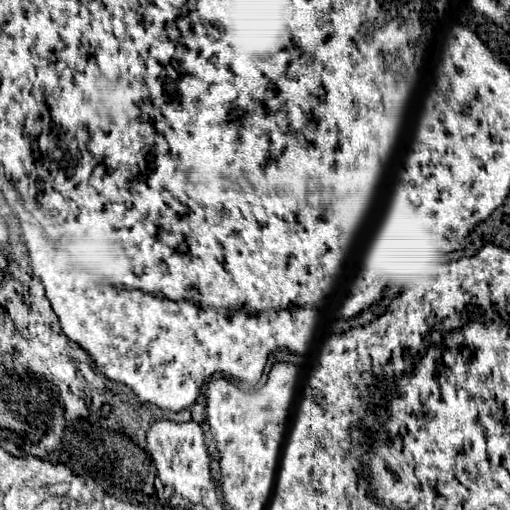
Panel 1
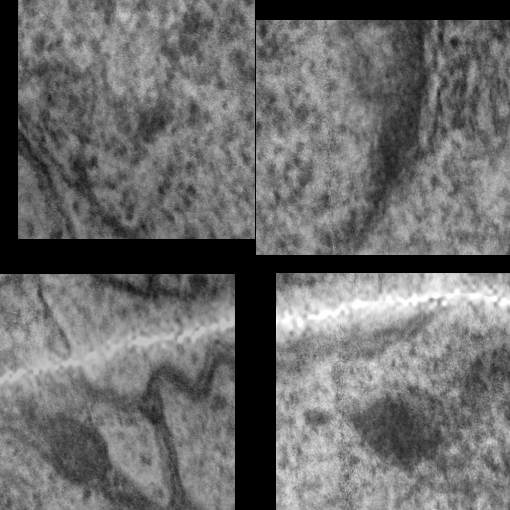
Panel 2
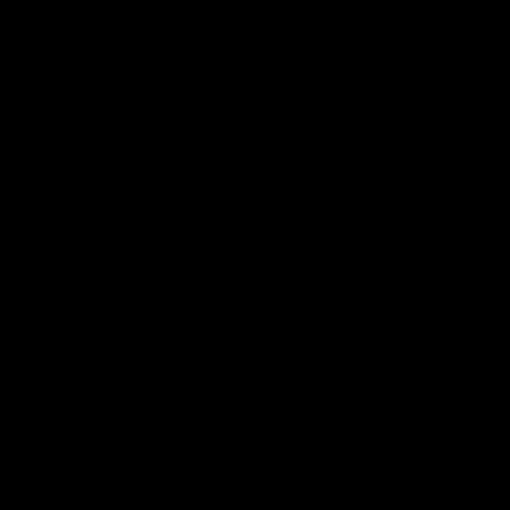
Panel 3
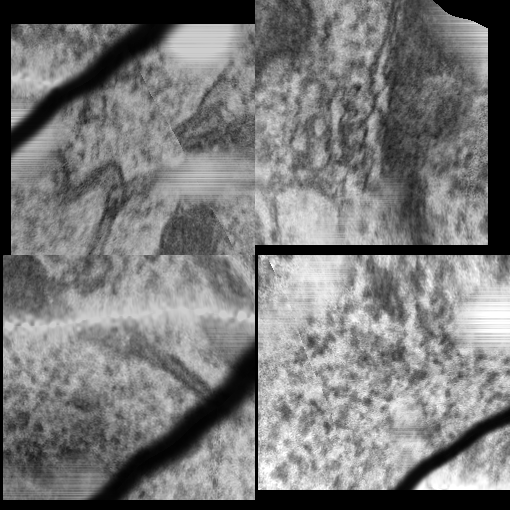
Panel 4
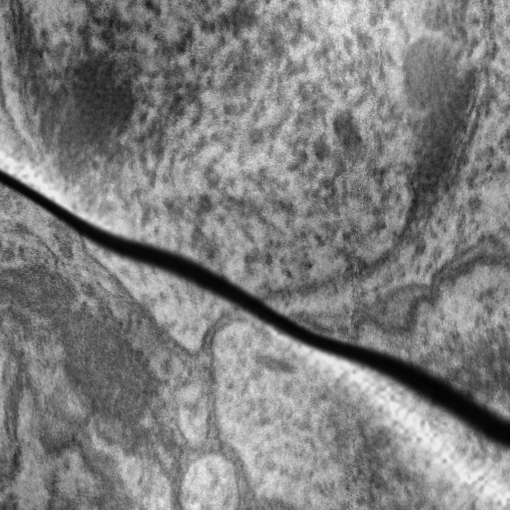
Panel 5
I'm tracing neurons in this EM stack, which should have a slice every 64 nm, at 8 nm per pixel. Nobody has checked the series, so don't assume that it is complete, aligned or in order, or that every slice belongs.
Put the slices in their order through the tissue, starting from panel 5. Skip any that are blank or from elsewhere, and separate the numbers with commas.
5, 1, 2, 4

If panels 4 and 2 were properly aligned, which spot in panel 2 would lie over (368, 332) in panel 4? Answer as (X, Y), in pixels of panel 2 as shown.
(221, 0)

